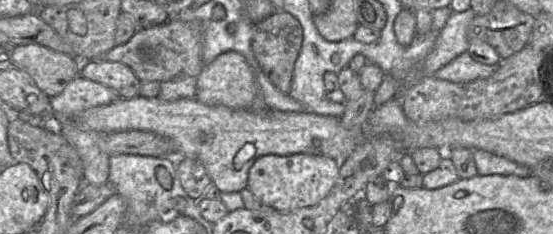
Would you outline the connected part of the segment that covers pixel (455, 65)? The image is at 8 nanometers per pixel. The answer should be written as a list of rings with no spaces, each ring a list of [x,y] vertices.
[[[466,51],[436,71],[433,76],[437,79],[462,83],[490,77],[497,69],[498,64],[487,65],[477,62]]]

